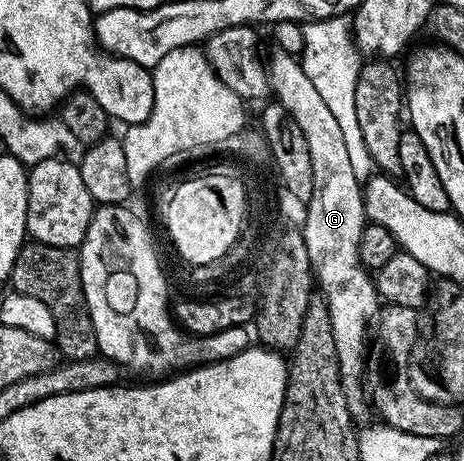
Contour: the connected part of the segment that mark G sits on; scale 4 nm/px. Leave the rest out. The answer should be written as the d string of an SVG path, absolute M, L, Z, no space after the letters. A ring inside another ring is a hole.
M275 51L269 57L270 92L275 93L274 100L285 107L285 111L301 127L301 135L305 135L305 143L309 143L309 159L313 163L313 195L306 202L307 218L301 224L305 247L308 248L309 263L314 273L314 284L329 307L329 319L333 329L333 343L337 349L339 370L343 376L343 390L347 392L347 403L352 414L359 415L365 405L365 393L359 390L359 376L363 373L363 352L367 349L367 321L376 320L381 309L381 298L375 289L372 274L359 262L361 247L361 231L368 224L361 179L353 171L353 163L349 163L349 150L345 147L345 138L341 135L341 126L329 112L325 99L321 99L317 87L313 87L313 79L305 75L298 56Z

